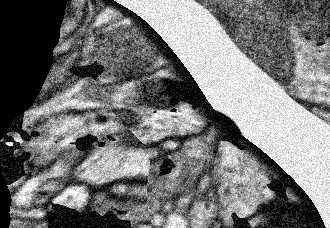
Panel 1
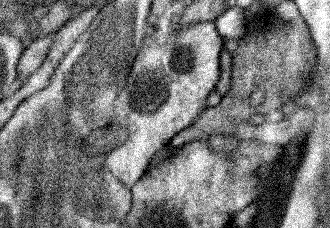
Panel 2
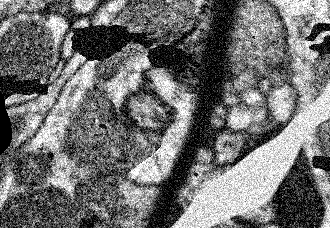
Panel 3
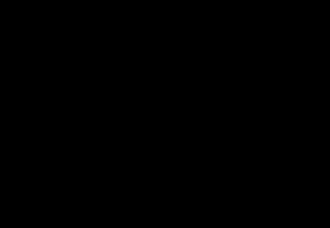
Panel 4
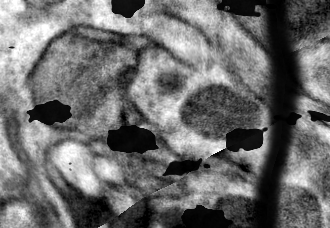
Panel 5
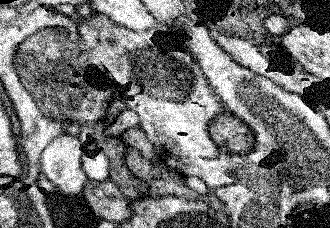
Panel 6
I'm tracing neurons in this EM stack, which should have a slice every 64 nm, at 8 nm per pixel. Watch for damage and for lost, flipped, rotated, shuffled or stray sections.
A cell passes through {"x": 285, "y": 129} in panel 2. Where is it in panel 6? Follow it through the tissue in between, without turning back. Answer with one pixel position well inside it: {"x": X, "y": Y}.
{"x": 97, "y": 166}

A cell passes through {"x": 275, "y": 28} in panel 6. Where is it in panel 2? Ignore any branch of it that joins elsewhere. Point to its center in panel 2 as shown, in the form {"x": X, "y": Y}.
{"x": 57, "y": 15}

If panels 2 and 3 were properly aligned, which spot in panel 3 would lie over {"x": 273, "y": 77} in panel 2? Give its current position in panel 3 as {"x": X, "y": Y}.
{"x": 240, "y": 43}

